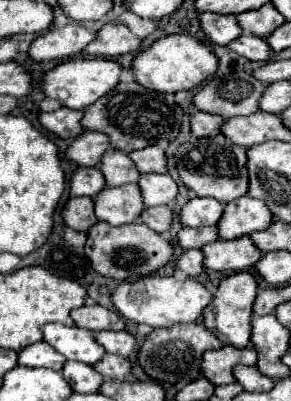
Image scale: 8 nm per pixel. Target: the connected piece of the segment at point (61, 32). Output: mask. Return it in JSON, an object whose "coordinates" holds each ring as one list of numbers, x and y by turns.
{"coordinates":[[73,22,37,36,29,48,29,56,37,62,65,60,83,52,91,40,95,40,95,32]]}

